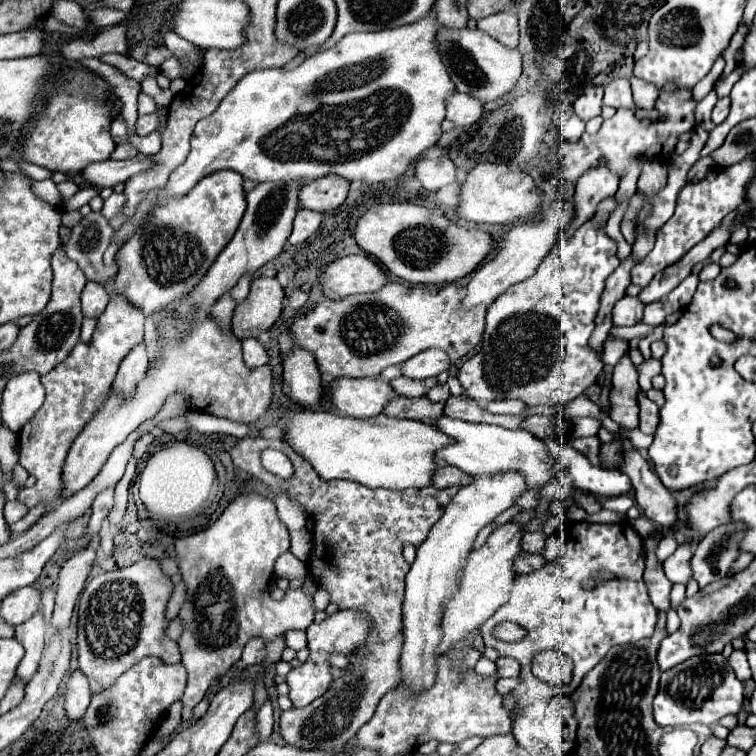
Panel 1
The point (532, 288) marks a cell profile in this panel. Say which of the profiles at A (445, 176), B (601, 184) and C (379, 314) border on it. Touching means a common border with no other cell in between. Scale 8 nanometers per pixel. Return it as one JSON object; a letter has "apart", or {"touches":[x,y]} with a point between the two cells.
{"A":"apart","B":{"touches":[589,219]},"C":{"touches":[485,322]}}

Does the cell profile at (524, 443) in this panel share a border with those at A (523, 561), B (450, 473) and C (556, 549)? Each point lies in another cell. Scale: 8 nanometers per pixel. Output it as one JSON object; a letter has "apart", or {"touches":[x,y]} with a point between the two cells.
{"A":"apart","B":{"touches":[457,467]},"C":"apart"}

